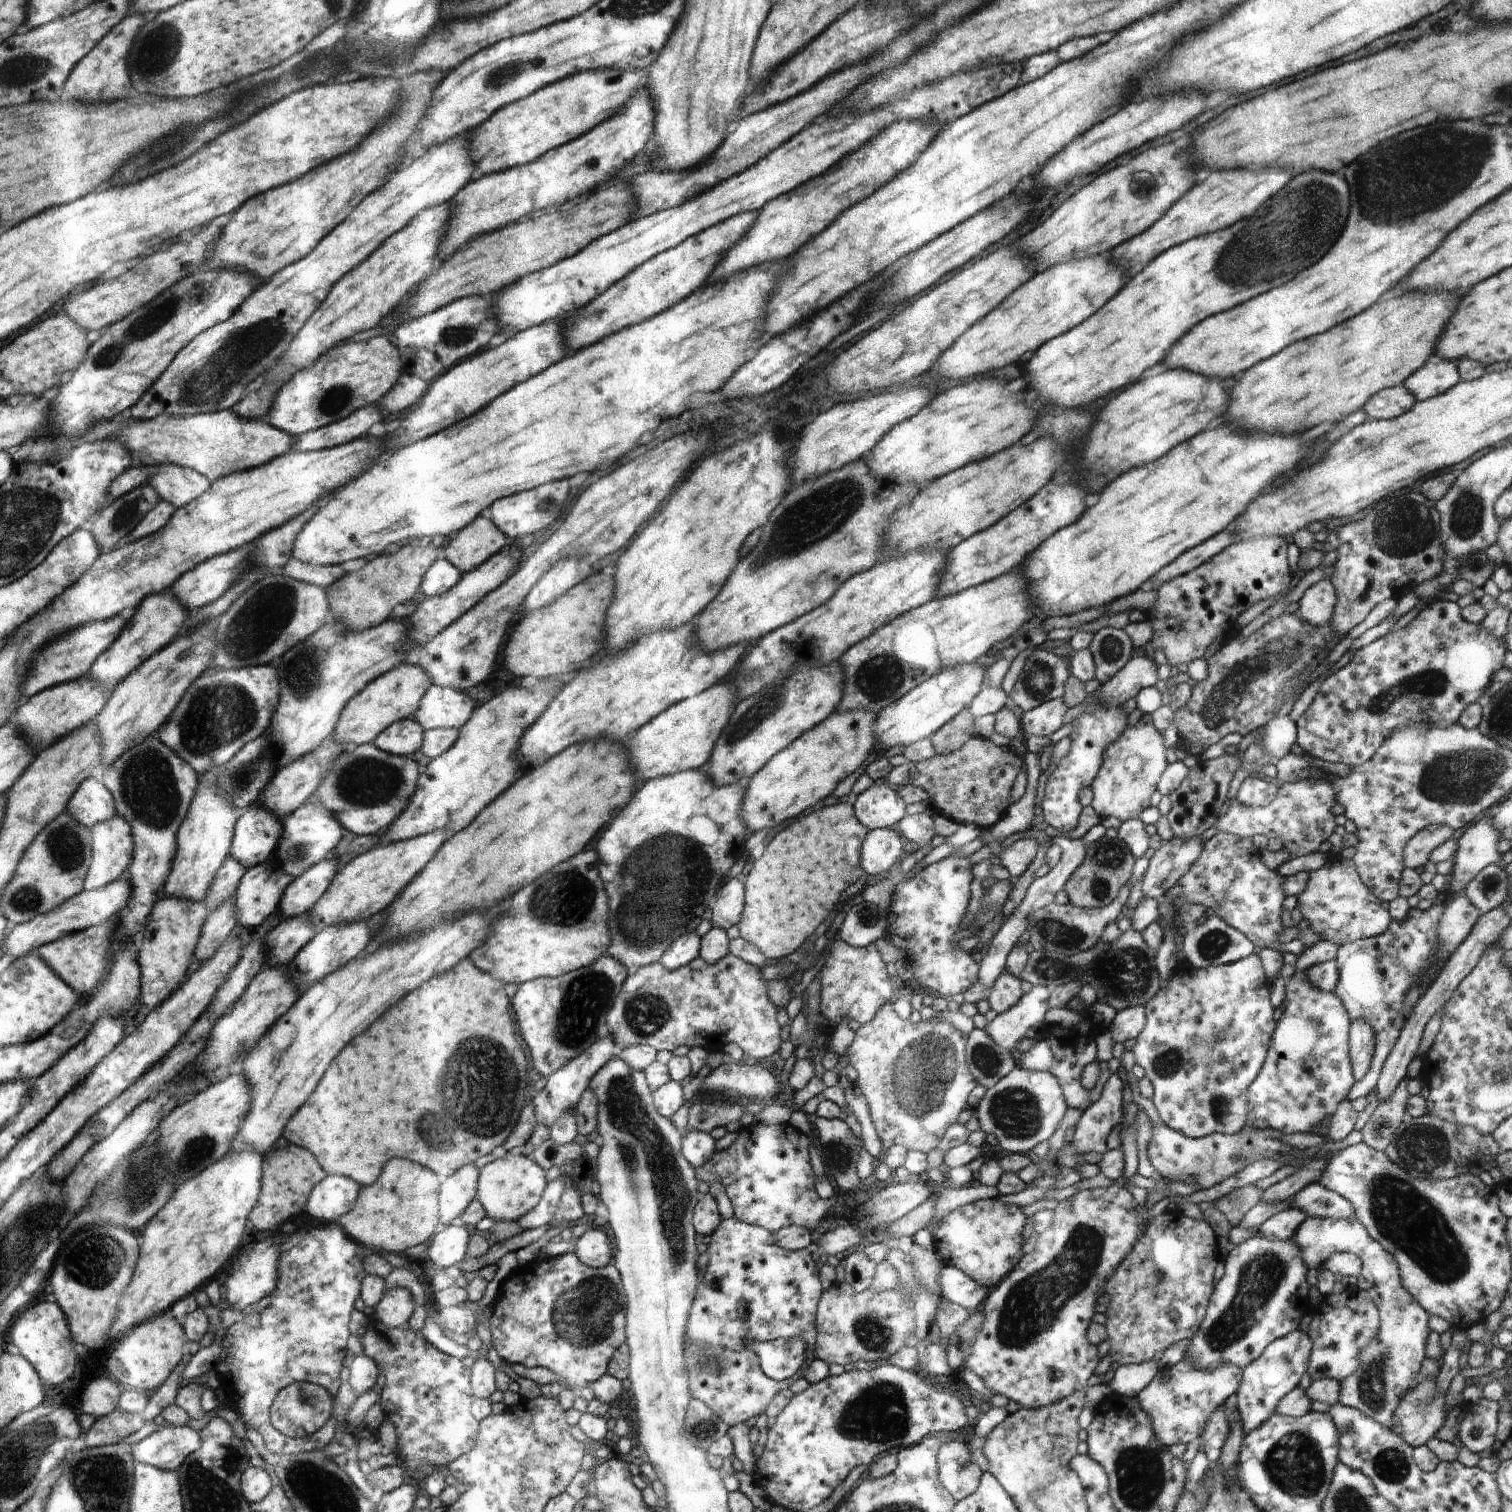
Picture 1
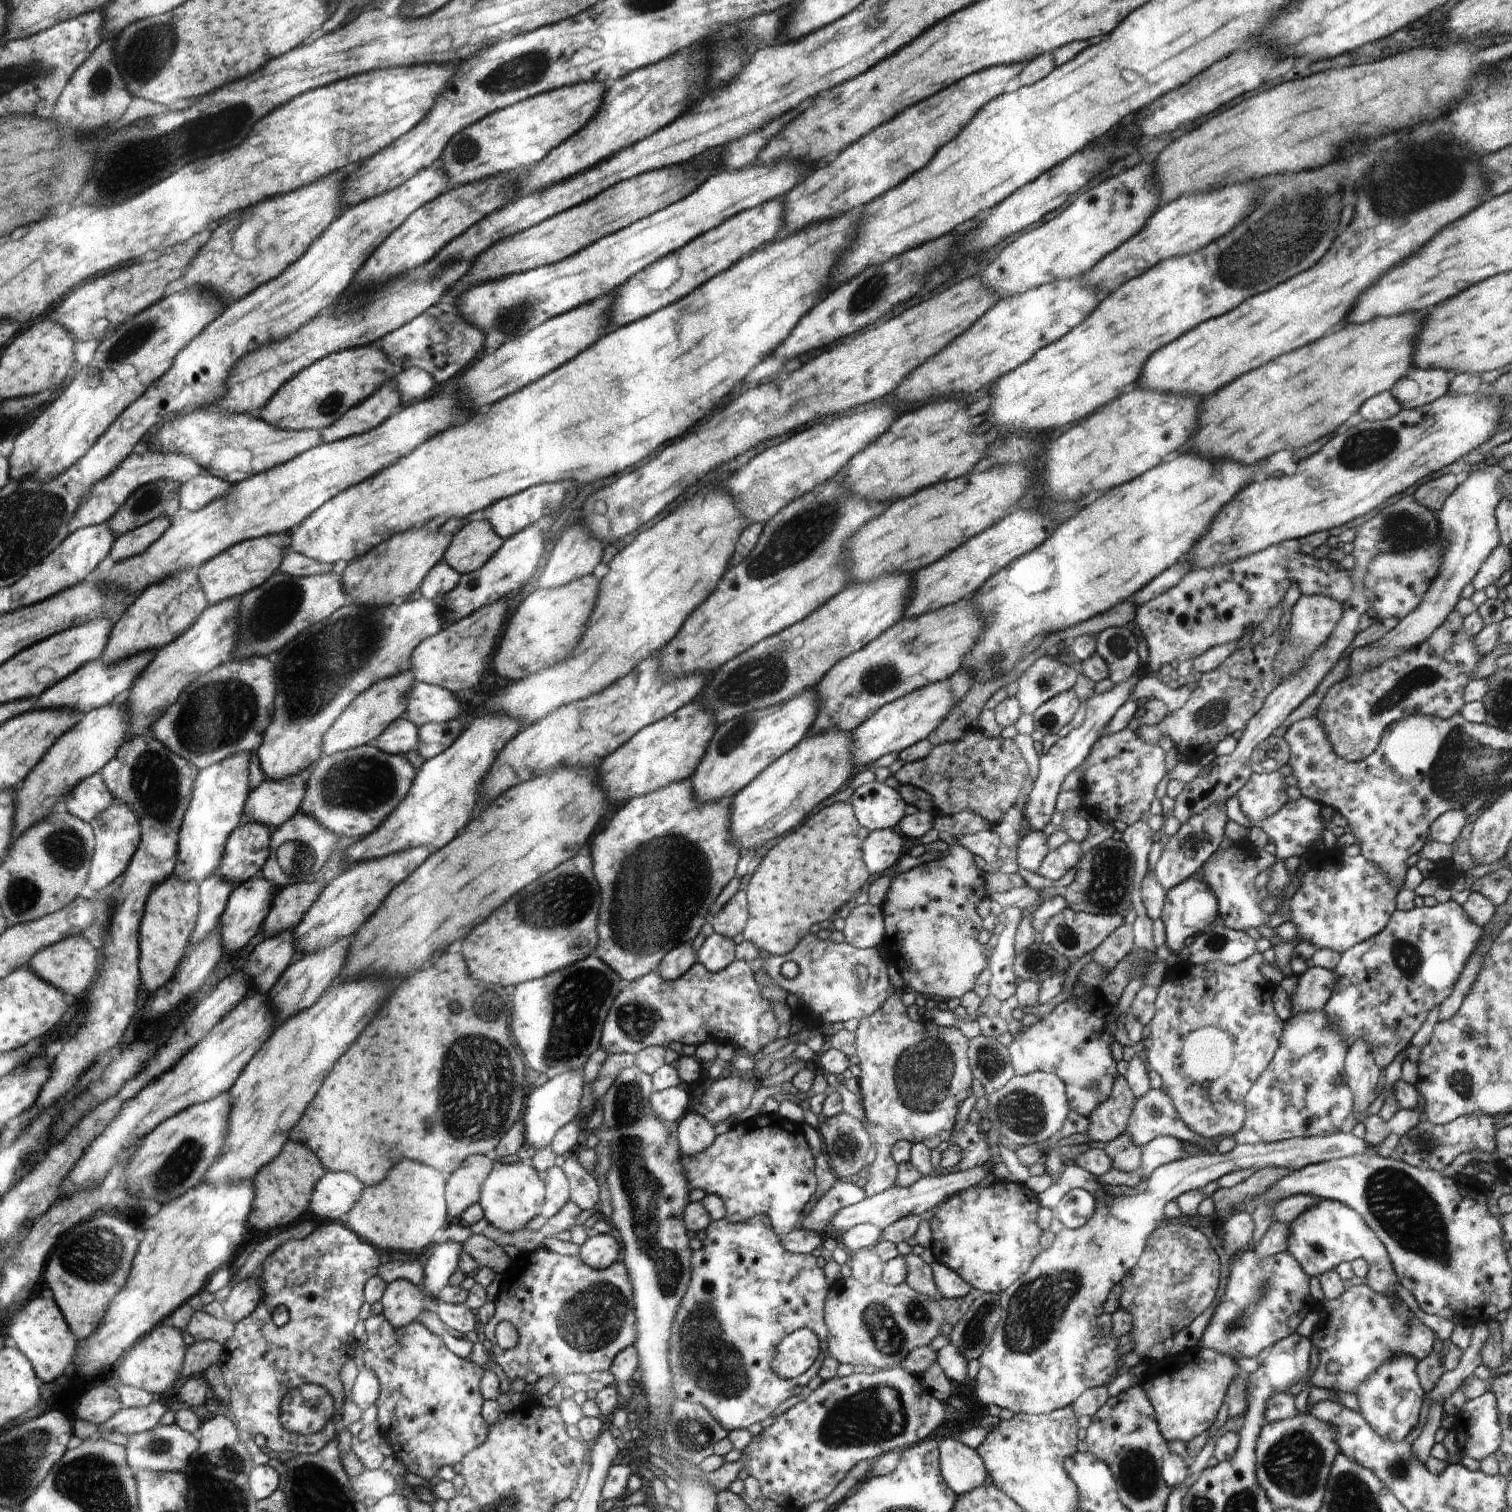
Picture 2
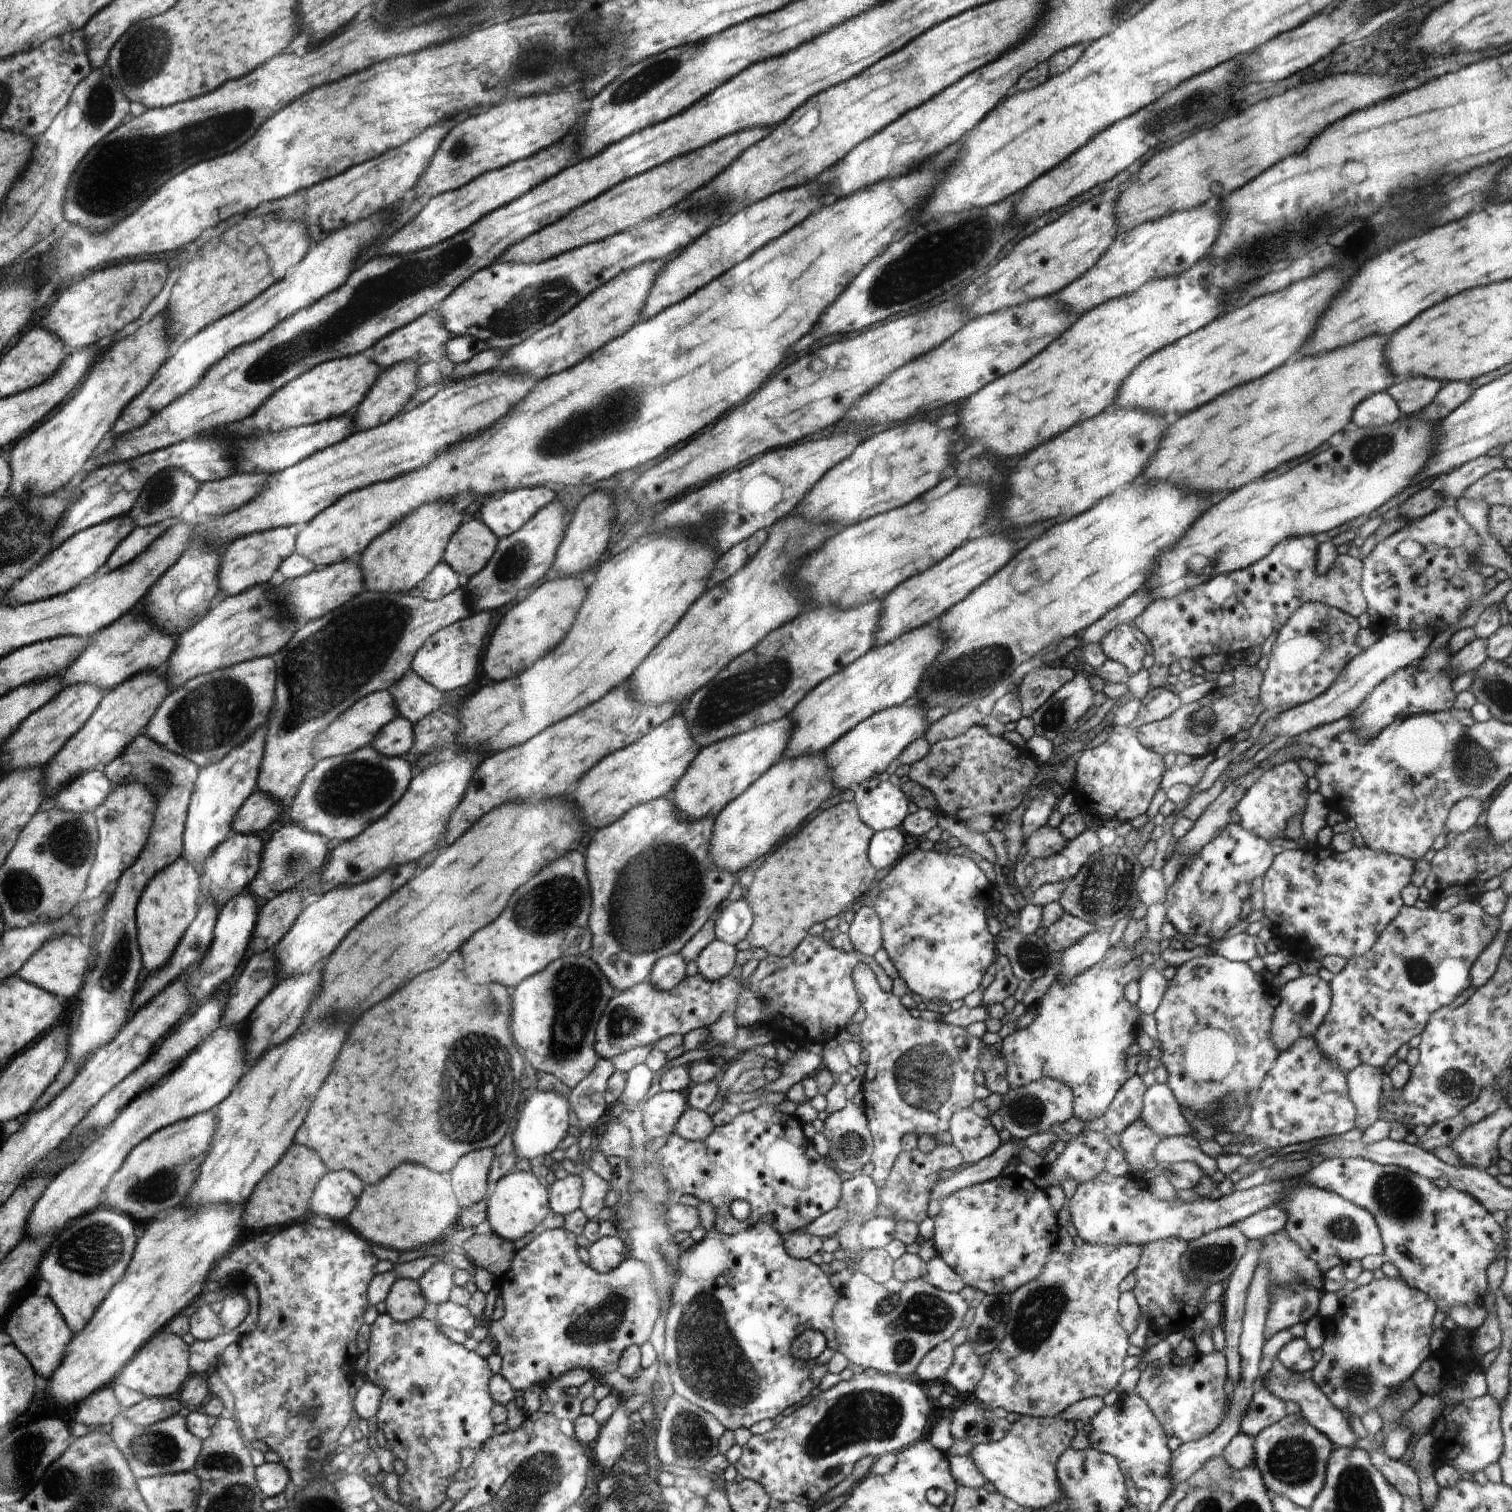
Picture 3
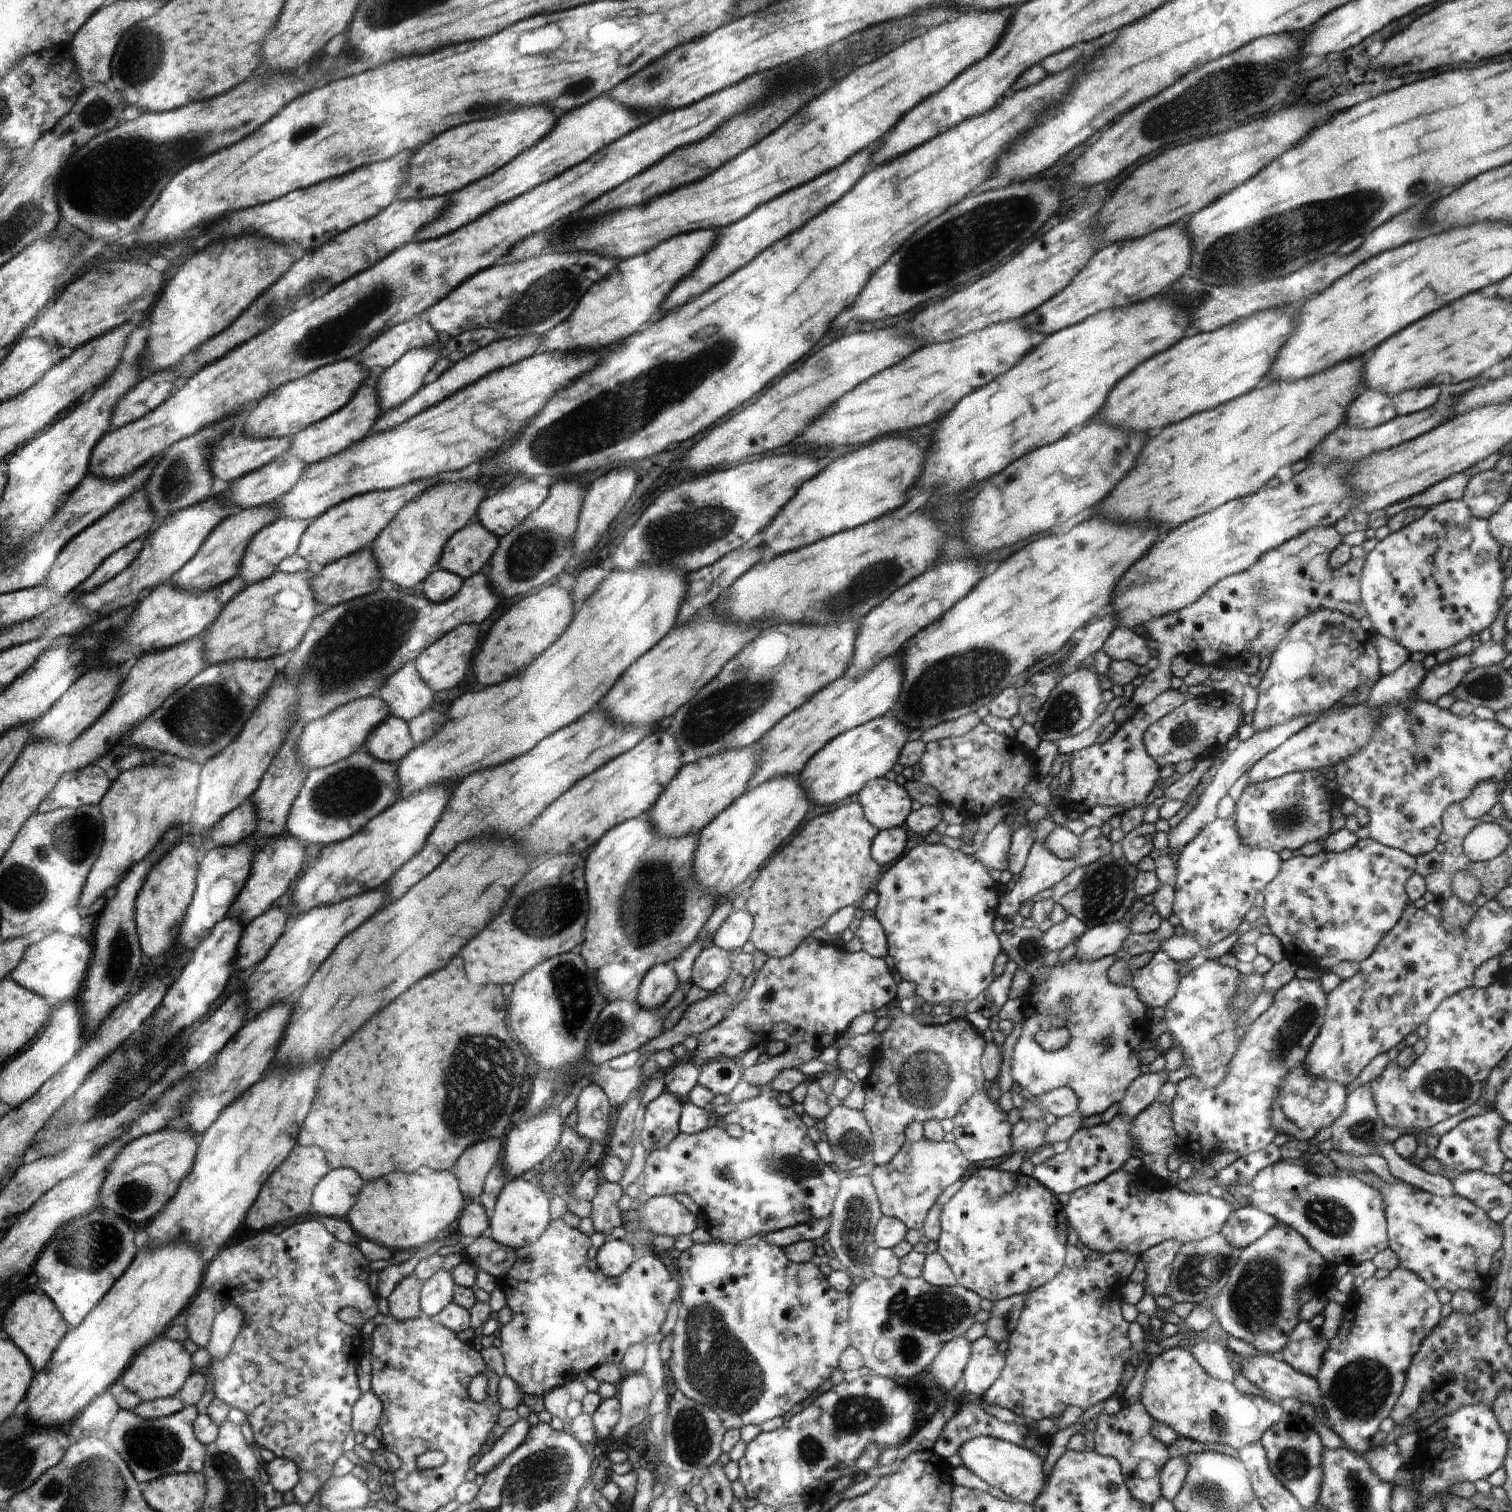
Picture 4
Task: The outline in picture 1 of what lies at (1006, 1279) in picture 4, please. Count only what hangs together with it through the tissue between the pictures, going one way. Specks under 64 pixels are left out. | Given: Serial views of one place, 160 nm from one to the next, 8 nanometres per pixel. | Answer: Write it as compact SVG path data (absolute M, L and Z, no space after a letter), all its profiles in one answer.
M980 1199L949 1212L933 1228L933 1249L945 1265L954 1265L986 1291L994 1289L1016 1266L1022 1248L1026 1216L1021 1207L994 1199Z

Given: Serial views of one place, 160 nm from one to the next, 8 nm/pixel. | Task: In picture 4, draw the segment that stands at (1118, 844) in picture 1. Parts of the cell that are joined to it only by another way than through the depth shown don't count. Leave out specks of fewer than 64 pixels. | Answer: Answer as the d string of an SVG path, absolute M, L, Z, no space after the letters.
M1112 853L1090 864L1088 868L1084 881L1077 882L1076 888L1070 893L1064 894L1057 904L1067 915L1077 917L1089 929L1115 921L1122 921L1137 900L1133 883L1139 872L1138 868L1130 864L1124 856L1114 858Z

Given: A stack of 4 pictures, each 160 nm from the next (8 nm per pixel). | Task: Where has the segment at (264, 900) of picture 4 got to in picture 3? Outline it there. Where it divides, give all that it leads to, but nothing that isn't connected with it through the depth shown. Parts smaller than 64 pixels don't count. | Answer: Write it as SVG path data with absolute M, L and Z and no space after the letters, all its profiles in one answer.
M298 823L286 824L278 828L266 843L266 856L261 856L261 868L256 878L249 884L248 892L260 898L260 902L269 901L274 894L281 894L284 890L292 889L298 882L302 882L314 868L320 868L326 858L326 846L322 838L310 832Z

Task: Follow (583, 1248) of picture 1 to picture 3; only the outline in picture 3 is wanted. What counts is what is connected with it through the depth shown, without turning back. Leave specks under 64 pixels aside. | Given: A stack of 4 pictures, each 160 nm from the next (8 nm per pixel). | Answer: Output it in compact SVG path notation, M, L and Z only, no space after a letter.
M600 1238L588 1248L588 1252L590 1252L590 1266L604 1273L609 1273L627 1258L626 1246L620 1238Z

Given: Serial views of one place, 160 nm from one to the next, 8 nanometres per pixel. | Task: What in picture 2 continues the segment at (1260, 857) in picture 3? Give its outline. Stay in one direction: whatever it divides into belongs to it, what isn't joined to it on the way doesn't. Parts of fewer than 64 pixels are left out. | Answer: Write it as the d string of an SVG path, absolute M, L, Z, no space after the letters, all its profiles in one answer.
M1198 869L1192 876L1180 884L1169 888L1165 894L1166 900L1161 910L1161 919L1166 928L1166 942L1164 945L1178 954L1186 943L1196 934L1208 930L1214 922L1219 921L1218 901L1208 883L1203 879L1203 870Z

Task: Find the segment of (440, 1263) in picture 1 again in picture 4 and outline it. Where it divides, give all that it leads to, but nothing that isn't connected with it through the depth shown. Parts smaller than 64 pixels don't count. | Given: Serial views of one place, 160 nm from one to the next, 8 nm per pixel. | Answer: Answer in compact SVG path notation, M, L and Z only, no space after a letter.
M438 1272L426 1281L422 1288L421 1304L424 1315L435 1318L449 1303L453 1302L454 1282L448 1272Z

